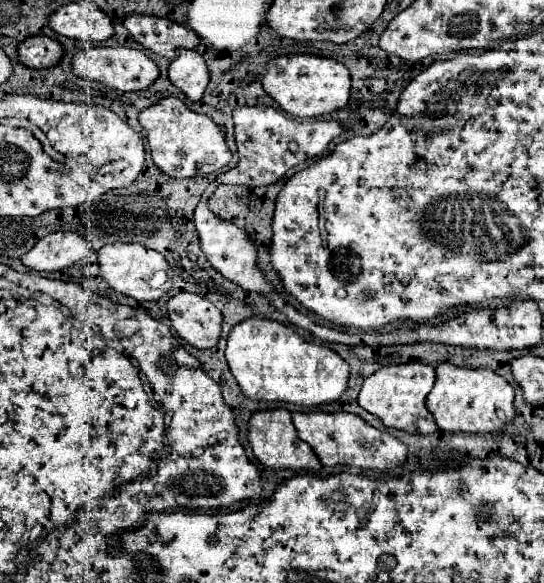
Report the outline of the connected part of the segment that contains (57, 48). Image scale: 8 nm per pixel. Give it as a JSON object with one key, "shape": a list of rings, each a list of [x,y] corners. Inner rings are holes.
{"shape":[[[35,35],[21,43],[19,61],[29,69],[53,67],[63,59],[63,45],[51,37]]]}

